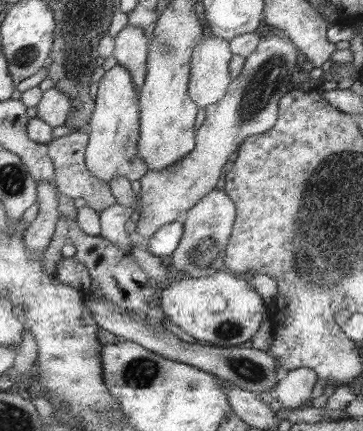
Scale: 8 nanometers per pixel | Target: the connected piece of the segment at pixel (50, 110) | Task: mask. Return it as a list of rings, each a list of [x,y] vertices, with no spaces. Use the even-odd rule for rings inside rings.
[[[55,87],[46,92],[35,114],[53,127],[61,127],[66,125],[71,112],[74,112],[73,100],[59,87]]]

